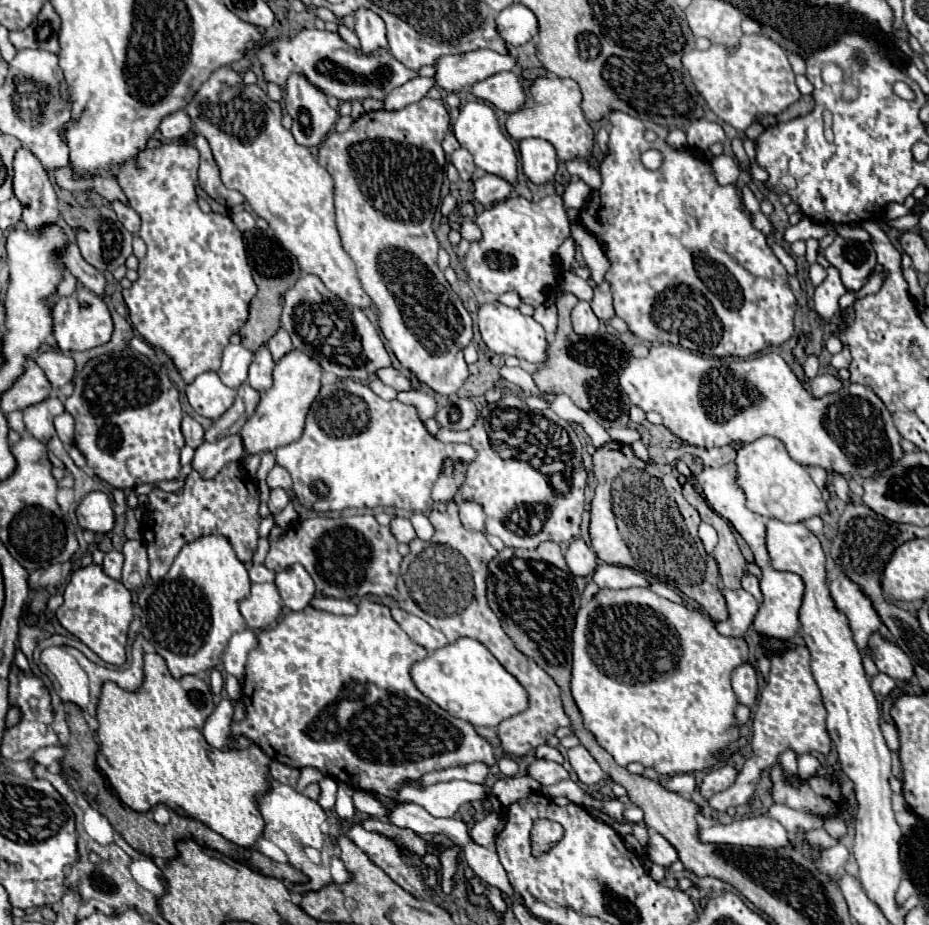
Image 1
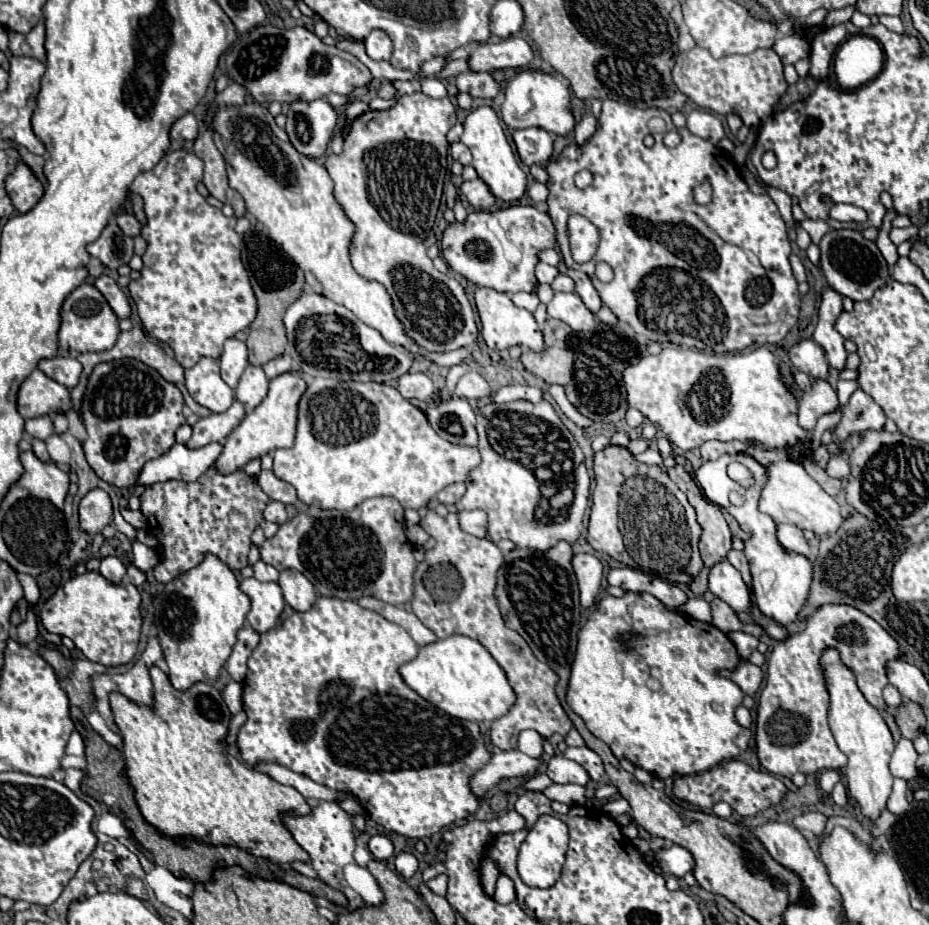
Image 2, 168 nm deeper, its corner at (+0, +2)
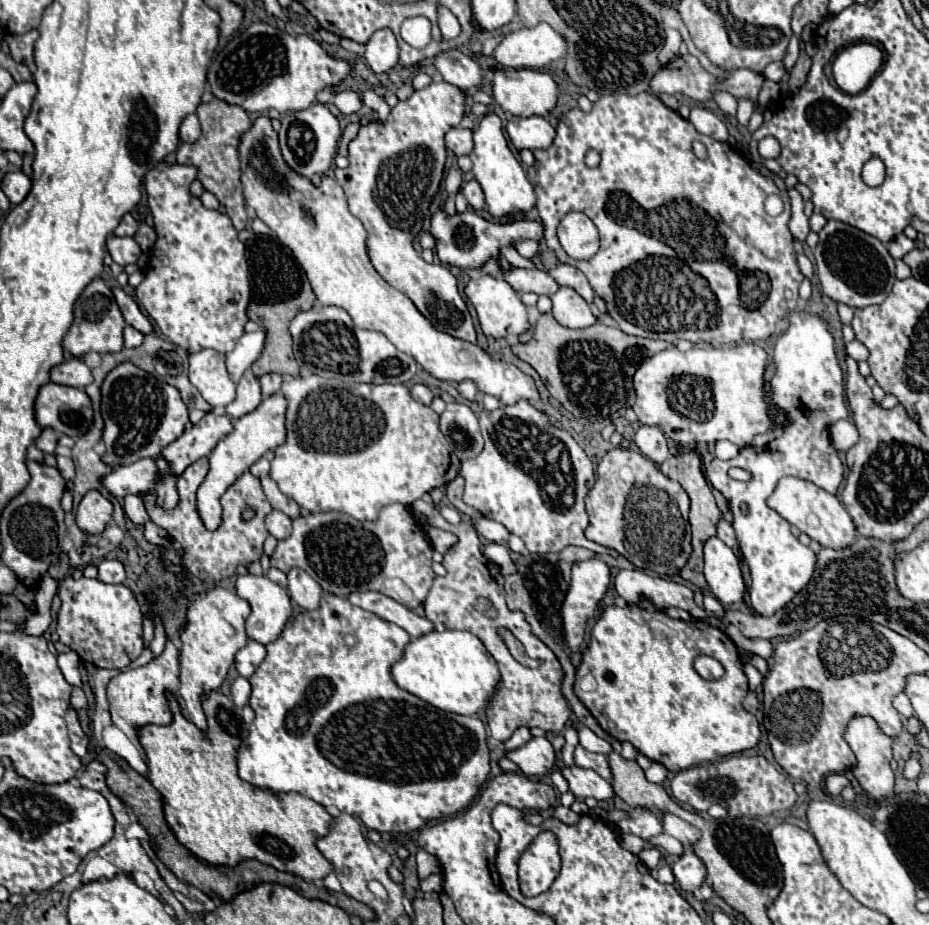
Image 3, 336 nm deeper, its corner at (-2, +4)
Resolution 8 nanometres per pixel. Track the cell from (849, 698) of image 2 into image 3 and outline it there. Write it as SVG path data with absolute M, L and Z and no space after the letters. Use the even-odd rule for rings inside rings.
M858 716L848 724L846 740L848 740L848 744L850 744L850 748L852 748L852 752L856 754L856 760L858 760L858 764L852 768L852 774L860 782L862 790L866 794L870 794L872 798L886 798L894 788L894 772L890 768L892 738L882 734L872 718Z

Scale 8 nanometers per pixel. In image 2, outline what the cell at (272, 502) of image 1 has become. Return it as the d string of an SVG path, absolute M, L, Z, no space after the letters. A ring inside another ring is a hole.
M270 500L266 510L264 510L264 520L276 522L276 524L284 524L288 520L288 512L284 504L278 504L278 500Z

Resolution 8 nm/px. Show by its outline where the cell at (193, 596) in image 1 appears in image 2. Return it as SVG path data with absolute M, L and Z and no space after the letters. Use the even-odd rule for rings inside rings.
M206 554L204 560L176 576L152 598L156 638L160 640L168 676L176 690L186 690L194 682L210 682L218 676L236 642L236 632L244 626L250 598L240 590L234 572L218 556Z

